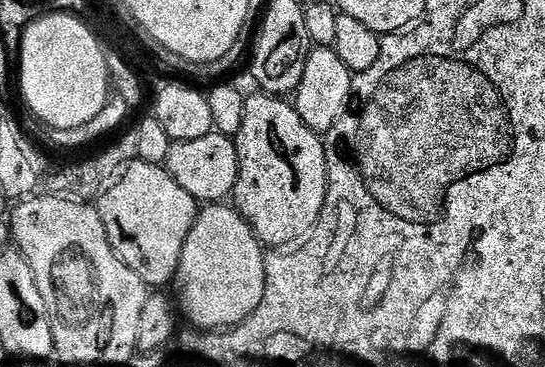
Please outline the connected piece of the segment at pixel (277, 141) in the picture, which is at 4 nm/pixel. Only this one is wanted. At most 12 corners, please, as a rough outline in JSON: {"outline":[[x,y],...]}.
{"outline":[[245,99],[232,205],[265,248],[323,212],[325,143],[296,105]]}

